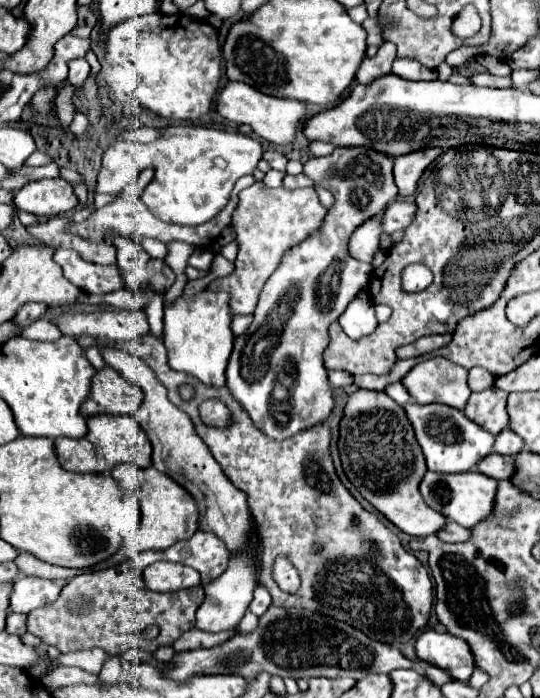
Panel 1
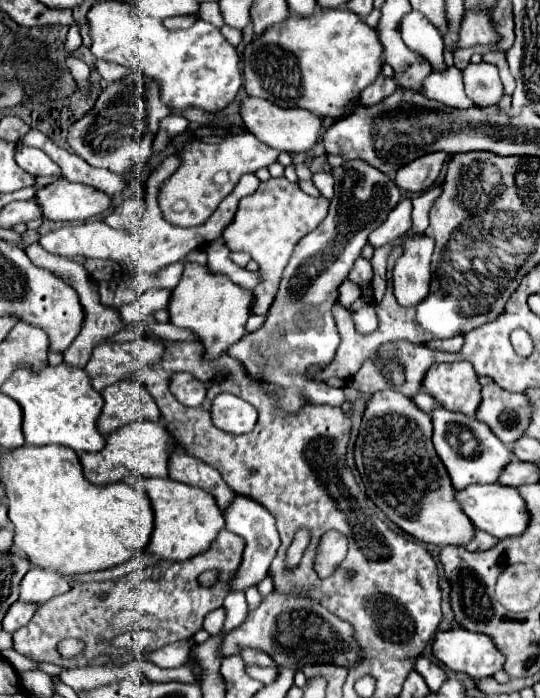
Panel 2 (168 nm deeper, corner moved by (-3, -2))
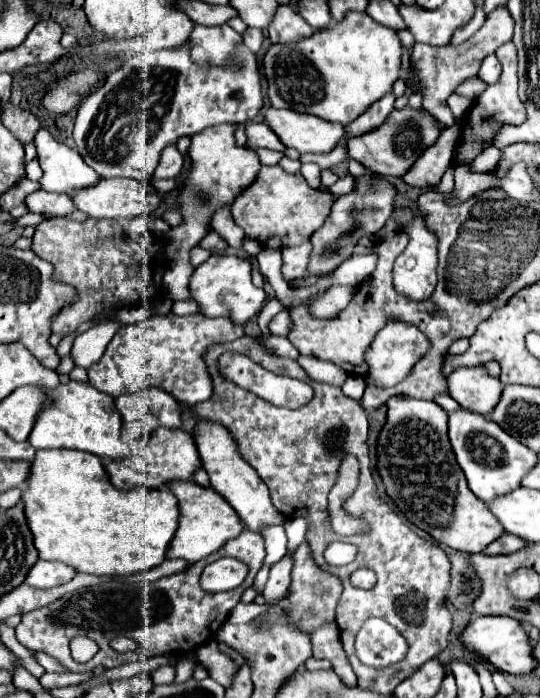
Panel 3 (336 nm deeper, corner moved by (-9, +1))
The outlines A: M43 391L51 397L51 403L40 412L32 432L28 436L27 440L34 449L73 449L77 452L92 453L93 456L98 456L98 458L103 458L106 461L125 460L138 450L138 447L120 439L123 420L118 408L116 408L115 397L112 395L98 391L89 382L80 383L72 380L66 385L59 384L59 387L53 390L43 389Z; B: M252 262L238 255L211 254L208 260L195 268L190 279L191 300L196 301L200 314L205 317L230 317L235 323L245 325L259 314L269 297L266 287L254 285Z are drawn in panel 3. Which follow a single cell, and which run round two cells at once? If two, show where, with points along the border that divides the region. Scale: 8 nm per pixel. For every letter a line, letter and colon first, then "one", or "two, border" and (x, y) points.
A: one
B: one

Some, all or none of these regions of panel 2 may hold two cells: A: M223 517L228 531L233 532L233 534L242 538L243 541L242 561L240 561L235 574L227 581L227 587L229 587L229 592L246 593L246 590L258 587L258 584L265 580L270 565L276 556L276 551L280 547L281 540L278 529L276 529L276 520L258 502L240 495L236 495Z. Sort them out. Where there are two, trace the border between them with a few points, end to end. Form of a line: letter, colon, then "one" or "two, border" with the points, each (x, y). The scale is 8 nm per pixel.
A: one

